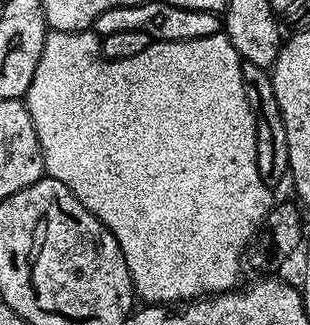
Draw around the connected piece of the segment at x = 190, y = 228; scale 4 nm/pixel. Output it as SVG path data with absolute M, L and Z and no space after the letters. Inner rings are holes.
M50 30L46 33L40 62L36 62L36 74L32 74L32 82L24 97L32 126L36 130L36 138L40 142L45 175L56 182L64 182L64 186L68 186L68 190L76 194L79 202L113 234L124 254L124 262L128 262L134 295L143 305L181 306L192 300L237 289L240 284L238 279L242 276L242 268L244 269L244 253L251 247L264 218L271 210L271 185L262 181L260 170L256 166L256 122L248 106L248 98L244 98L243 63L242 57L225 34L180 42L160 40L151 42L142 53L135 54L132 58L108 60L102 55L100 37L93 30Z

